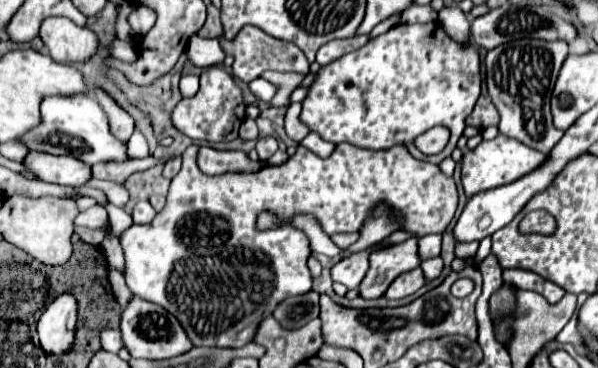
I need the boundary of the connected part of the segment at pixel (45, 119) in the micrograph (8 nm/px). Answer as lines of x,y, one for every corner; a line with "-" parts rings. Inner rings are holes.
53,94
51,98
43,98
41,102
41,122
35,126
35,130
29,130
23,138
17,138
27,146
27,150
47,152
47,154
71,154
87,164
107,162
107,160
127,160
127,146
121,144
111,132
107,114
103,108
93,100
89,94
71,94
61,96
-
75,140
79,144
75,144

